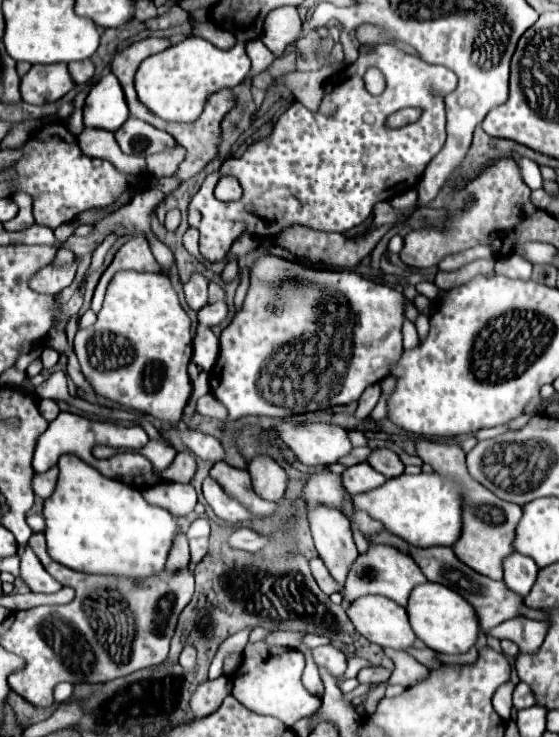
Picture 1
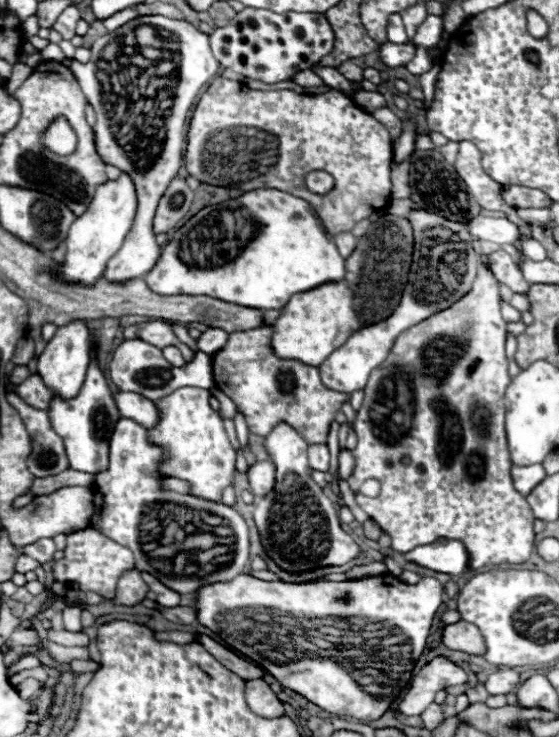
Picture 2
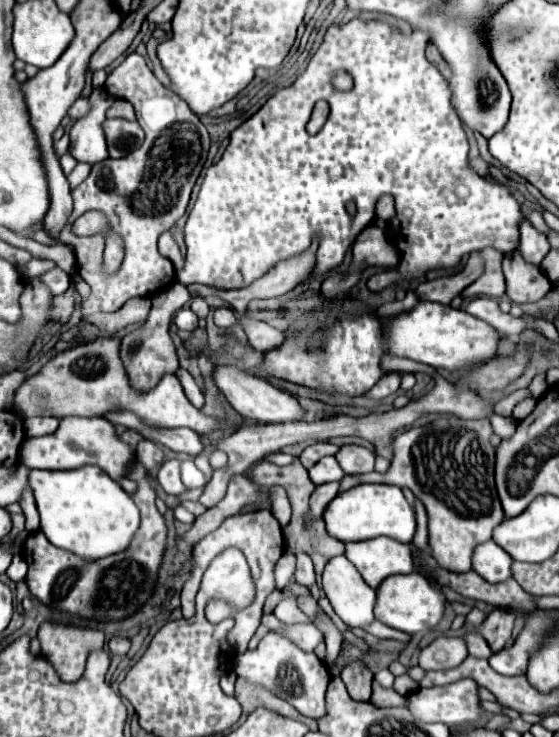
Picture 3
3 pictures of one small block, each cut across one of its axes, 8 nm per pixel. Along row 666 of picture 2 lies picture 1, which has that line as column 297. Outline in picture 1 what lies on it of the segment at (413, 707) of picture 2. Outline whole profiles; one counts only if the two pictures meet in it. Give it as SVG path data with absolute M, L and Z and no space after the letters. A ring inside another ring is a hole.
M280 422L274 432L294 452L296 460L306 466L334 464L352 450L346 430L334 424Z

